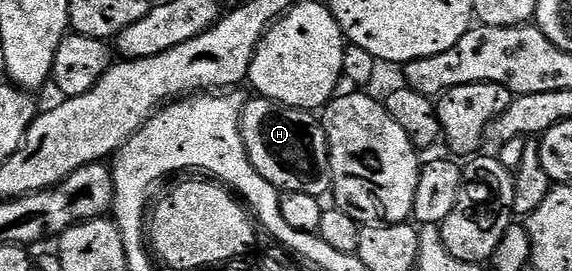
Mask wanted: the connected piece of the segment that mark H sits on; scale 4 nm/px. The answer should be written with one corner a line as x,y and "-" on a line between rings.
252,97
245,102
244,110
240,112
240,132
242,133
242,141
246,145
246,153
250,157
250,165
254,165
254,169
258,169
258,173
266,181
270,181
270,185
274,185
276,190
283,193
285,191
293,191
294,193
310,193
317,197
324,197
332,190
332,170
330,169
330,153
328,152
328,138
324,132
324,124
311,111
303,111
297,107
287,107
281,103
275,103
273,99
263,97

